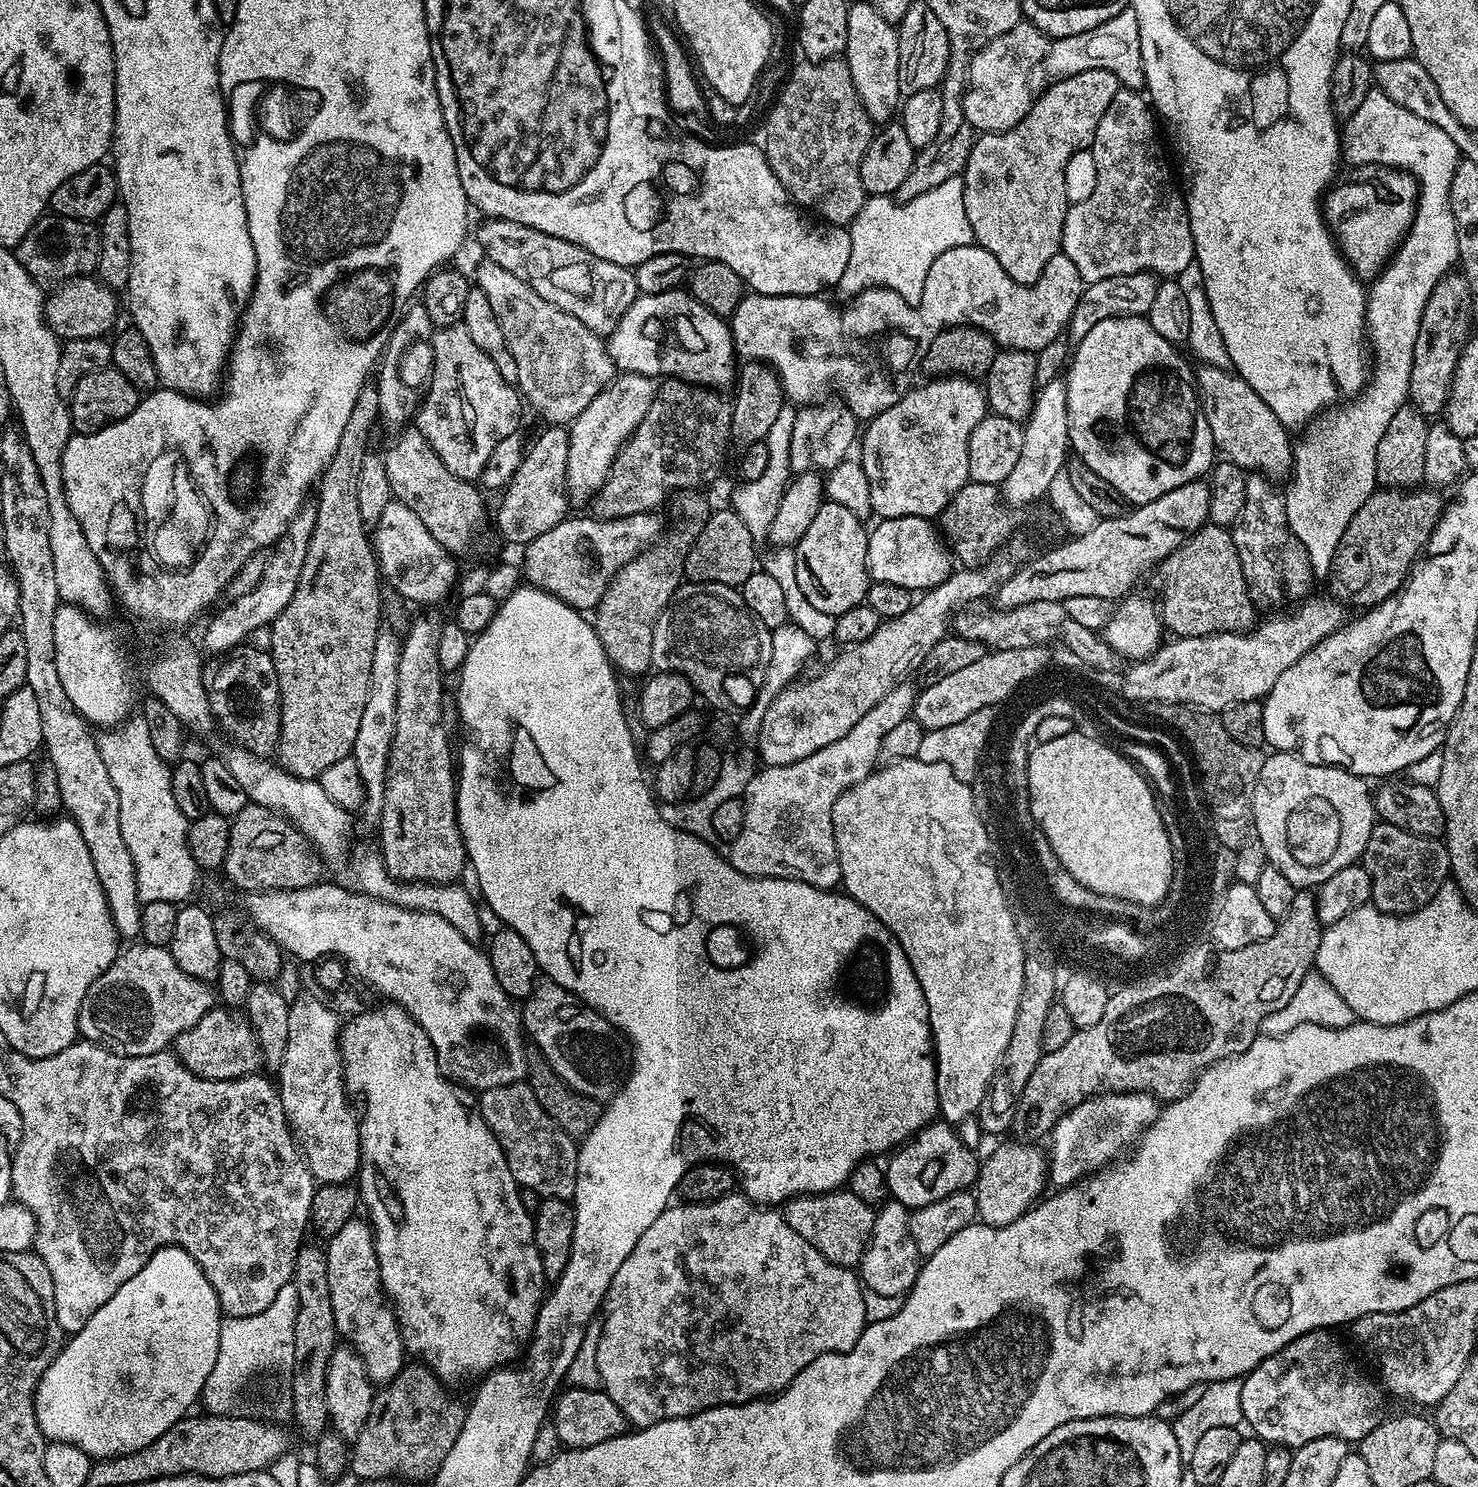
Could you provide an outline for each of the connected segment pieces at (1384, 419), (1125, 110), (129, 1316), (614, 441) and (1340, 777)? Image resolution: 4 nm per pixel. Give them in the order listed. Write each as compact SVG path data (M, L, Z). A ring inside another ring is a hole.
M1373 90L1366 94L1366 99L1358 110L1343 125L1342 156L1358 167L1367 164L1389 170L1411 172L1418 185L1418 203L1416 216L1408 227L1404 241L1392 254L1392 259L1384 265L1380 275L1367 289L1368 293L1368 326L1367 339L1374 353L1374 363L1370 368L1370 379L1364 390L1351 400L1325 411L1315 421L1313 432L1305 431L1304 444L1297 443L1294 448L1294 477L1288 492L1283 493L1284 509L1288 519L1288 528L1298 538L1300 545L1306 550L1312 571L1317 577L1327 577L1332 570L1332 560L1342 544L1342 534L1346 534L1346 526L1350 526L1350 518L1362 510L1362 502L1377 491L1376 455L1378 442L1382 442L1382 434L1386 434L1386 426L1390 426L1390 418L1398 414L1403 404L1409 403L1410 372L1414 370L1414 342L1418 342L1418 326L1422 326L1422 310L1426 310L1426 302L1430 302L1430 294L1434 286L1443 276L1453 271L1459 261L1458 230L1456 219L1450 204L1450 182L1454 178L1454 170L1461 160L1461 155L1454 140L1434 122L1426 122L1426 118L1418 118L1418 114L1410 114L1398 102L1386 98L1386 94Z
M1123 86L1118 94L1114 94L1110 106L1106 106L1106 112L1102 114L1102 120L1098 122L1090 145L1096 171L1094 194L1090 194L1086 202L1069 207L1060 239L1062 255L1078 266L1078 274L1085 285L1102 282L1102 278L1118 278L1135 272L1151 272L1160 278L1179 278L1182 270L1194 262L1196 251L1188 212L1184 208L1181 189L1172 185L1168 168L1160 157L1156 124L1158 128L1158 120L1149 101L1139 91Z
M178 1246L158 1249L146 1262L146 1266L142 1266L142 1270L138 1270L138 1274L134 1274L134 1278L130 1278L130 1282L126 1282L122 1286L118 1286L118 1290L114 1290L114 1298L110 1298L110 1302L106 1302L106 1306L102 1306L92 1315L90 1322L86 1322L83 1330L75 1333L69 1339L72 1341L69 1344L67 1341L61 1347L52 1365L42 1374L36 1387L36 1417L40 1433L49 1441L70 1442L74 1446L86 1450L86 1454L93 1458L121 1456L130 1454L134 1450L142 1450L142 1446L150 1446L150 1442L154 1442L154 1438L159 1438L162 1434L166 1434L166 1430L170 1430L170 1426L174 1426L174 1422L189 1415L193 1411L192 1403L195 1400L197 1403L201 1399L206 1386L206 1378L210 1378L210 1370L214 1370L214 1361L218 1358L218 1334L221 1319L218 1294L214 1294L214 1286L210 1286L206 1274L202 1274L202 1266L198 1266L198 1262L194 1262L194 1258L190 1258L190 1254Z
M617 375L590 402L568 428L570 454L566 458L566 493L569 501L587 501L596 495L606 482L610 466L624 441L631 438L638 422L646 416L657 385L648 376Z
M1273 751L1271 754L1265 755L1262 774L1258 774L1258 782L1254 786L1251 827L1254 829L1255 839L1259 840L1260 845L1266 850L1268 863L1274 865L1278 870L1282 870L1282 874L1286 874L1286 878L1290 878L1290 882L1297 890L1315 889L1317 886L1324 884L1326 878L1331 878L1333 874L1338 874L1338 870L1357 863L1363 857L1366 842L1370 842L1372 827L1378 822L1374 796L1370 788L1368 792L1368 784L1369 781L1365 777L1356 776L1352 772L1347 772L1344 768L1338 768L1331 764L1307 764L1301 756L1297 756L1294 752Z

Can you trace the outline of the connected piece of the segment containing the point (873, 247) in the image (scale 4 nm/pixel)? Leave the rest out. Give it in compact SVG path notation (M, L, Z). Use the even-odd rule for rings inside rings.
M939 187L901 202L889 196L868 196L848 229L851 250L856 252L856 272L864 268L864 272L872 272L872 276L864 276L860 284L848 284L848 272L844 270L839 291L853 296L868 287L884 287L896 291L906 303L919 305L934 258L945 253L946 246L966 245L968 234L973 234L968 232L963 203L946 204L942 193Z

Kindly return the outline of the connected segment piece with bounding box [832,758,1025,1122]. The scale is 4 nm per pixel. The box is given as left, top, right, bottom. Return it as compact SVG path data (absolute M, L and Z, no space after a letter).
M915 758L910 760L894 760L877 767L865 780L847 788L834 802L832 821L834 822L834 842L838 846L838 862L842 888L847 895L859 902L864 909L878 922L882 922L894 934L894 938L902 946L914 974L918 978L918 986L922 986L922 994L928 1007L928 1025L932 1027L932 1042L936 1058L936 1093L938 1094L939 1115L945 1121L957 1122L967 1116L976 1116L980 1104L986 1098L988 1089L1001 1071L1004 1055L1010 1046L1010 1038L1014 1034L1016 1020L1020 1016L1020 1003L1024 987L1023 954L1020 940L1016 940L1012 916L1007 915L1006 902L1000 896L1000 888L994 882L990 854L984 853L983 829L976 825L976 797L973 785L962 782L955 770L948 764L938 762L922 762Z

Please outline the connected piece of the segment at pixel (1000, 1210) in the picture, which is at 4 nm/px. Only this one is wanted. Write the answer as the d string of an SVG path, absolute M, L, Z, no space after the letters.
M1020 1142L1024 1144L1000 1144L988 1157L983 1157L982 1163L978 1168L978 1175L974 1185L974 1195L976 1198L976 1214L979 1223L989 1224L995 1228L1006 1226L1010 1222L1014 1222L1017 1218L1028 1211L1041 1199L1044 1184L1046 1185L1046 1177L1048 1174L1048 1161L1045 1153L1039 1152L1034 1145L1028 1144L1032 1142Z

